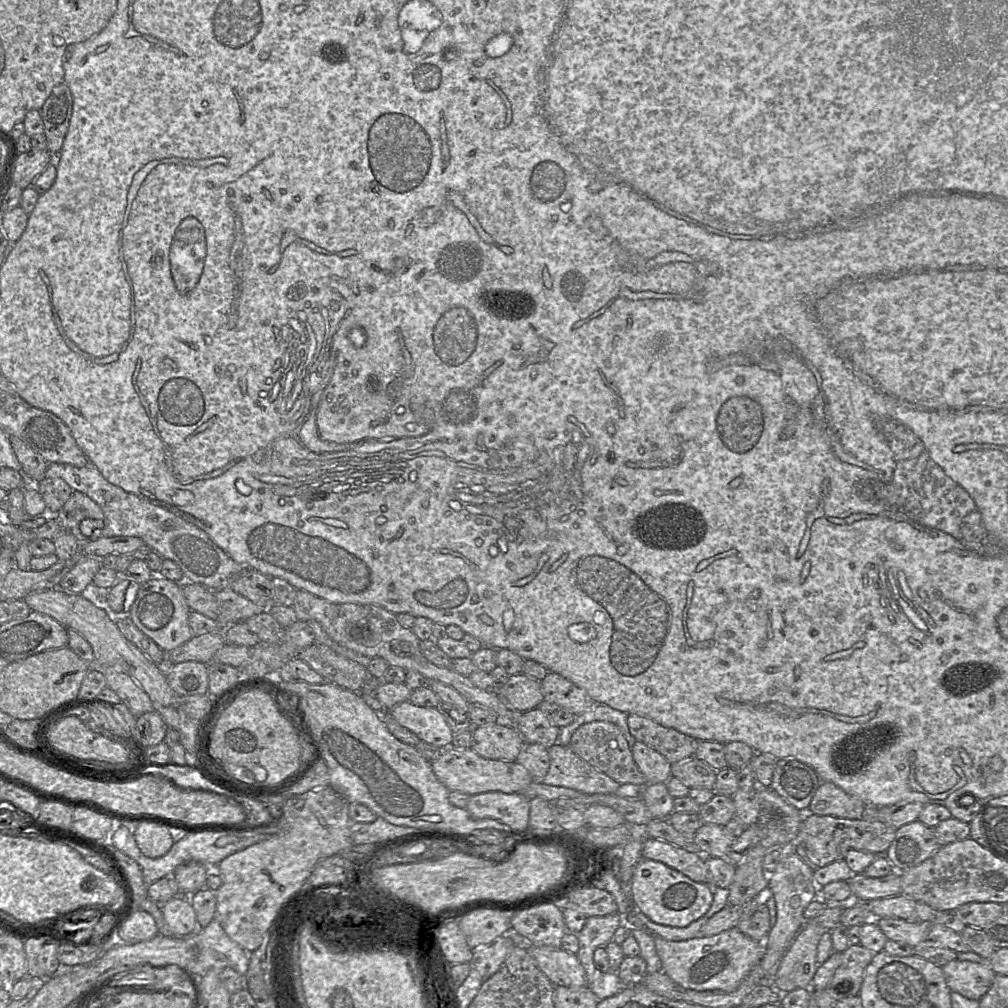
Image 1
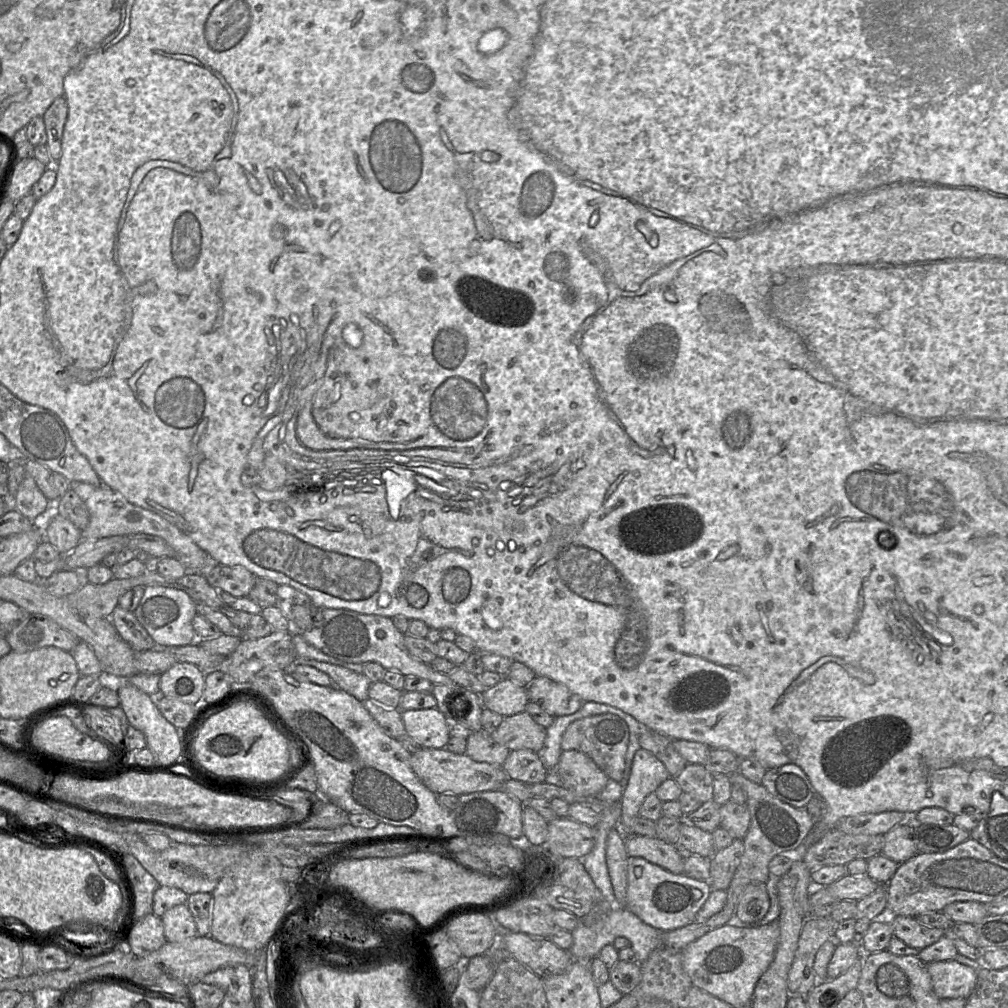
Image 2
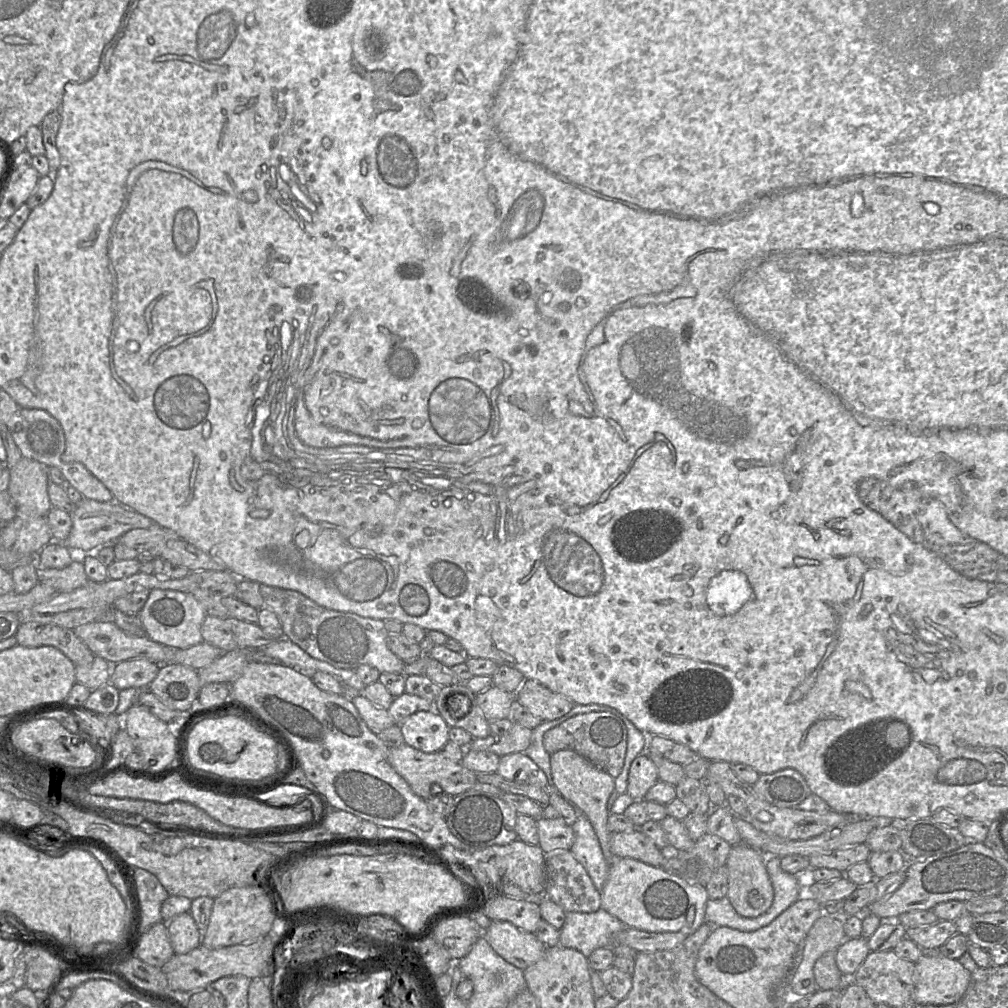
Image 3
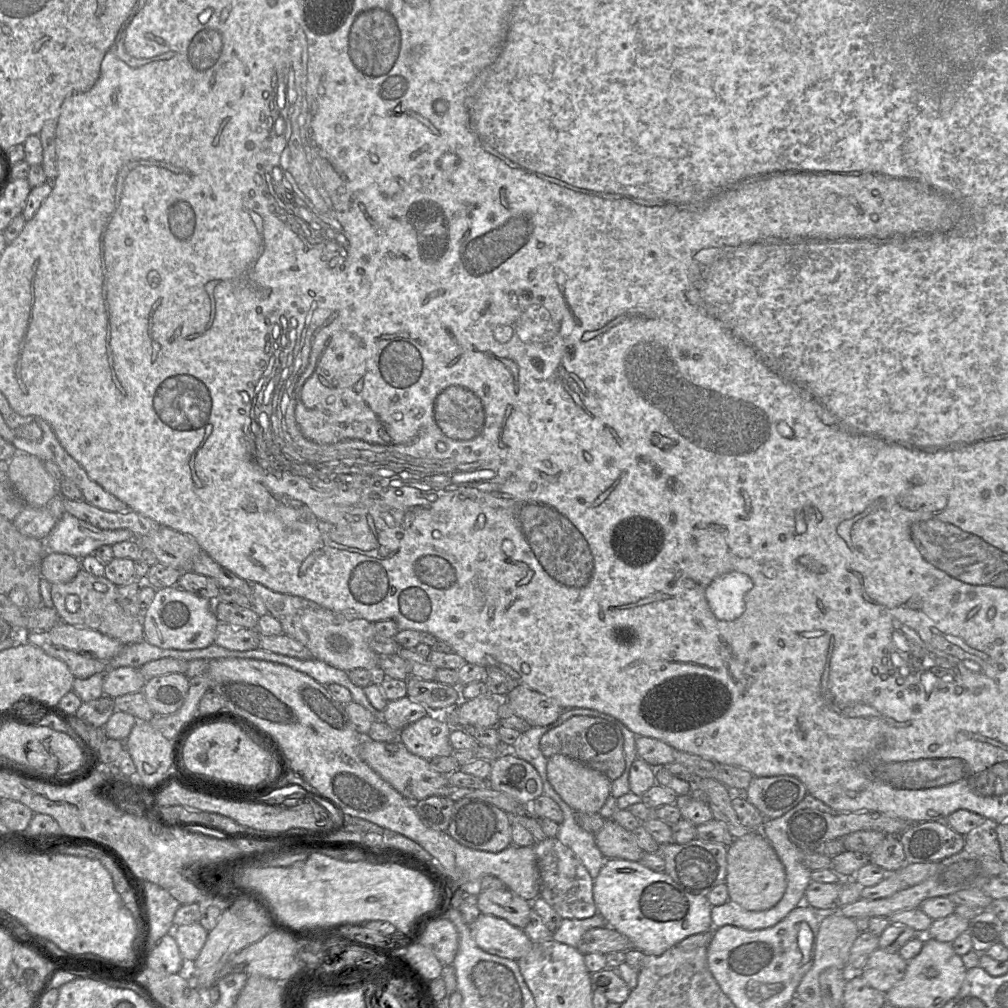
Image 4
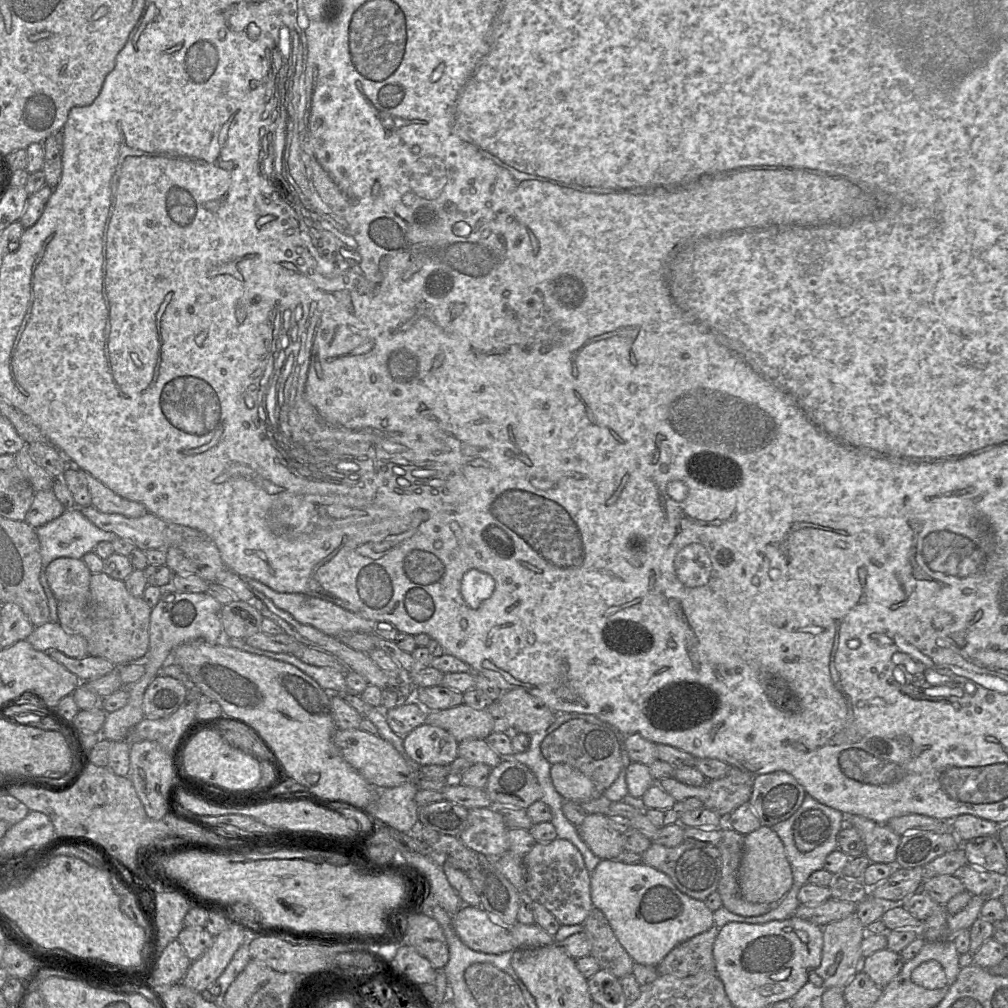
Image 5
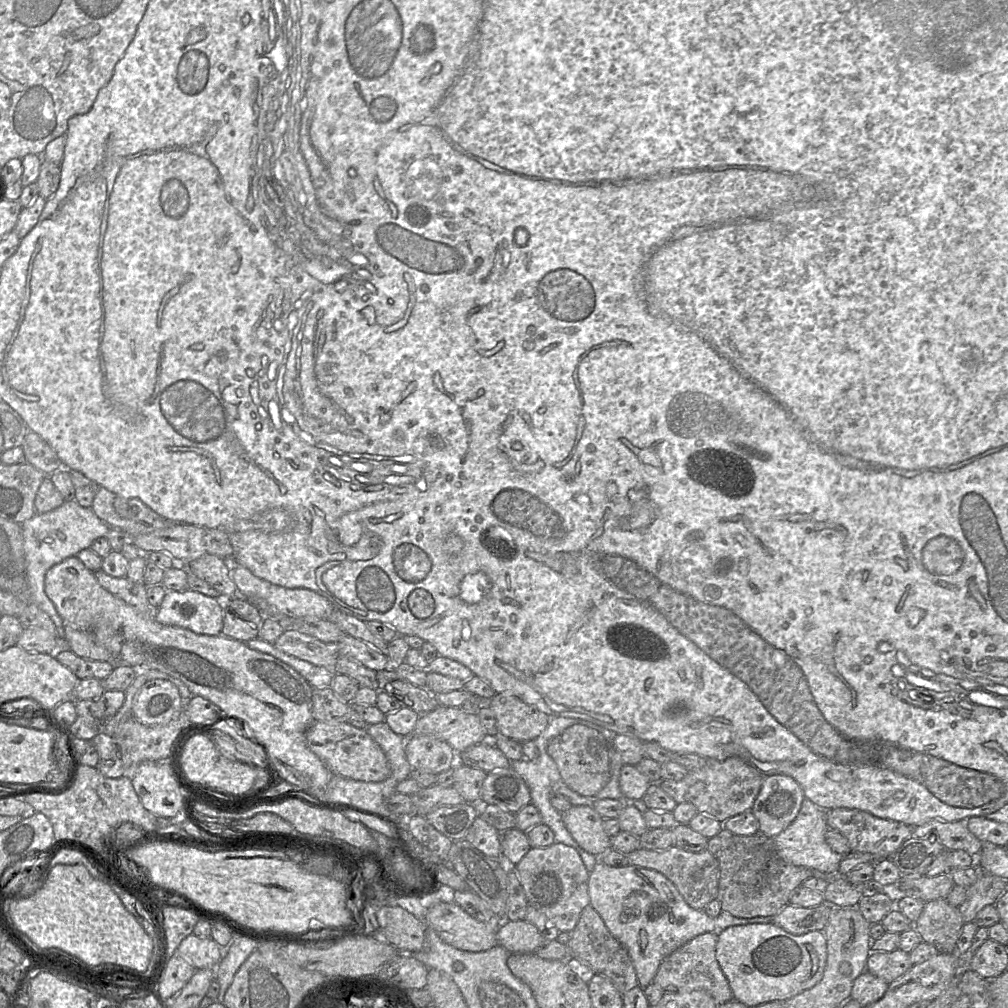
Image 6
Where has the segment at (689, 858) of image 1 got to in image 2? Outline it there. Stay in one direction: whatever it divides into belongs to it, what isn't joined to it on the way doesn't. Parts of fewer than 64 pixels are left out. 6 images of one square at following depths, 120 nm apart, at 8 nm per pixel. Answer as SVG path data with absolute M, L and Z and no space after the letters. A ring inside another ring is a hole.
M625 835L629 857L641 857L674 874L684 874L684 852L657 837Z

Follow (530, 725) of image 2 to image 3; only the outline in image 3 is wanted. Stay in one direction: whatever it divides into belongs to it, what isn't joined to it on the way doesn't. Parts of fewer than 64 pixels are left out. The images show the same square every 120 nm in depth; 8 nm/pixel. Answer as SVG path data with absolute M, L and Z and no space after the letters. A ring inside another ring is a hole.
M513 723L511 729L503 736L489 735L474 739L466 749L492 752L499 757L524 751L529 747L532 730L519 723Z

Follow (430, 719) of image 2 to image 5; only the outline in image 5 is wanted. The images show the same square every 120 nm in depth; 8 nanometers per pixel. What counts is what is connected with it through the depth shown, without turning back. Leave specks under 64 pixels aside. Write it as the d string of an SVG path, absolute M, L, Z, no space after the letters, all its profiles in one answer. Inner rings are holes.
M426 722L413 729L403 741L408 757L420 766L449 766L459 756L459 742L448 731Z

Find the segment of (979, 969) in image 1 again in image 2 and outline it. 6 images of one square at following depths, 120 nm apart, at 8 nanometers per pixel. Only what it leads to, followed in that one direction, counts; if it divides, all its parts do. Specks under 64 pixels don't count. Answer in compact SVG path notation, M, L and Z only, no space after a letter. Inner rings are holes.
M956 960L927 964L932 986L939 999L967 999L977 982L977 970Z

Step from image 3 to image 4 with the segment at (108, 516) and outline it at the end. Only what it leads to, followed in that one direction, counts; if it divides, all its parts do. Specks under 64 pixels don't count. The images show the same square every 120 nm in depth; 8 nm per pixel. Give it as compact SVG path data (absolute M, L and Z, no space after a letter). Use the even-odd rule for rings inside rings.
M65 512L43 541L46 552L83 559L103 545L112 546L134 538L134 533L128 529L103 530Z

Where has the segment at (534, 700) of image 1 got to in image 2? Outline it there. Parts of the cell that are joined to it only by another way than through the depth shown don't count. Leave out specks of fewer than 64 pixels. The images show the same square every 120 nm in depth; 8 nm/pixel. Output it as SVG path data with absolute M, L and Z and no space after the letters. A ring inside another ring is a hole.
M502 678L500 682L480 695L484 708L496 712L503 717L512 716L525 711L529 702L526 687L515 684L508 678Z

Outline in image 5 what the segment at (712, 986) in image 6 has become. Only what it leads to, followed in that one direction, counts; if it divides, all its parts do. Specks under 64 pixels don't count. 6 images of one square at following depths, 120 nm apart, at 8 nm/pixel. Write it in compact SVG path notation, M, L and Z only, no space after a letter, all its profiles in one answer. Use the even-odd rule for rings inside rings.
M713 925L709 930L686 940L673 948L657 965L659 975L670 975L684 978L698 972L714 971L713 945L718 935L719 928Z

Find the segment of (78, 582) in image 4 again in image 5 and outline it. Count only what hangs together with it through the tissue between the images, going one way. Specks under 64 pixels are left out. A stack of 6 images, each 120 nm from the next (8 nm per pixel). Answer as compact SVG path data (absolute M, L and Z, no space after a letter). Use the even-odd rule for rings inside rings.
M100 572L90 578L89 595L86 601L58 601L58 623L68 634L83 636L88 643L88 654L102 657L115 666L141 660L149 649L149 625L152 608L144 599L132 596L126 589L123 580L116 580Z

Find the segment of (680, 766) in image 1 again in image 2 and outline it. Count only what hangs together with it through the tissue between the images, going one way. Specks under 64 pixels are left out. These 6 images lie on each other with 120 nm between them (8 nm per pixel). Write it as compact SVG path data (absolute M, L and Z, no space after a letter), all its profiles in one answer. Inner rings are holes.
M687 764L676 776L683 792L689 793L704 803L713 799L713 774L703 764Z

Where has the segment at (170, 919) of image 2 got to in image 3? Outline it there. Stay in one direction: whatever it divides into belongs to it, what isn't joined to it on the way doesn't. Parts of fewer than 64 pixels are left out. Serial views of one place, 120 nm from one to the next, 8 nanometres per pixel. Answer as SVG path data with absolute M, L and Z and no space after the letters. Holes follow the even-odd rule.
M190 912L174 917L167 928L175 954L186 954L202 942L202 934Z

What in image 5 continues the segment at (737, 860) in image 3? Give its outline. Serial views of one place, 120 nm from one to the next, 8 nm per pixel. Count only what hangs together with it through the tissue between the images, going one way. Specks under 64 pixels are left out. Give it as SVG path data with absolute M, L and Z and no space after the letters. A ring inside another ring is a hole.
M761 825L744 836L738 882L743 898L750 903L779 903L791 889L793 884L791 866L782 841L771 827Z

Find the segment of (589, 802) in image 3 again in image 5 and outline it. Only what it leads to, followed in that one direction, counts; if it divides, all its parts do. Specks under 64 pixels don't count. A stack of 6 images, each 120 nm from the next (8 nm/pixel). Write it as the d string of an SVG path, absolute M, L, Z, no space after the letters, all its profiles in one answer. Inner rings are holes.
M567 764L551 765L550 776L556 791L564 800L582 804L603 794L588 777Z

